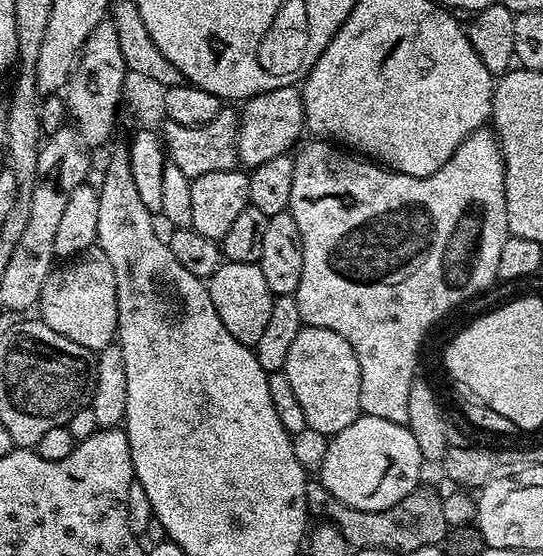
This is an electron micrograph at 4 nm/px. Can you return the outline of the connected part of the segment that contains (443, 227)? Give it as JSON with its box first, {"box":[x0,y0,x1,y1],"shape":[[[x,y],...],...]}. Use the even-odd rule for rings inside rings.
{"box":[289,126,507,424],"shape":[[[484,126],[478,128],[473,134],[469,134],[469,138],[465,138],[465,142],[461,142],[453,154],[453,158],[449,158],[449,162],[445,162],[445,166],[441,166],[441,170],[437,170],[428,176],[410,176],[409,174],[401,174],[386,166],[380,166],[378,163],[372,162],[367,158],[360,158],[358,155],[350,154],[346,156],[342,147],[336,146],[334,143],[321,140],[318,138],[307,138],[302,141],[294,149],[293,155],[293,194],[289,194],[290,214],[293,222],[297,222],[297,230],[301,230],[301,254],[303,261],[301,262],[301,282],[295,291],[295,301],[297,302],[297,310],[301,310],[301,318],[304,325],[309,328],[324,328],[325,330],[333,330],[333,334],[341,334],[341,338],[345,338],[345,342],[349,342],[349,346],[353,346],[353,354],[357,354],[357,362],[361,370],[361,402],[359,410],[362,415],[372,416],[373,418],[385,418],[389,422],[397,422],[398,424],[406,424],[409,418],[409,386],[417,379],[415,372],[415,363],[419,360],[419,347],[423,344],[423,339],[427,336],[427,331],[442,318],[446,312],[451,312],[458,306],[462,300],[467,300],[470,296],[478,297],[480,294],[487,292],[488,289],[496,283],[497,280],[497,261],[501,250],[503,249],[505,238],[507,237],[507,211],[505,210],[505,170],[503,169],[503,152],[499,148],[499,137],[495,135],[490,127]]]}

